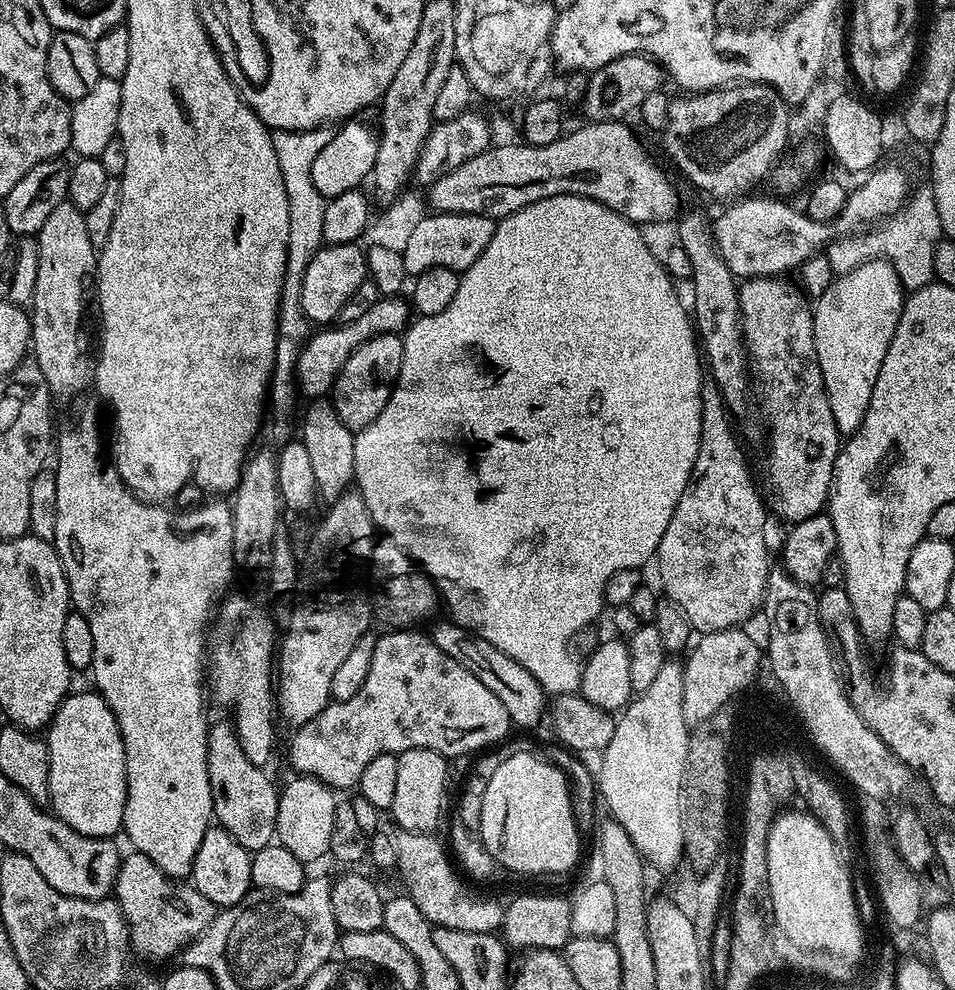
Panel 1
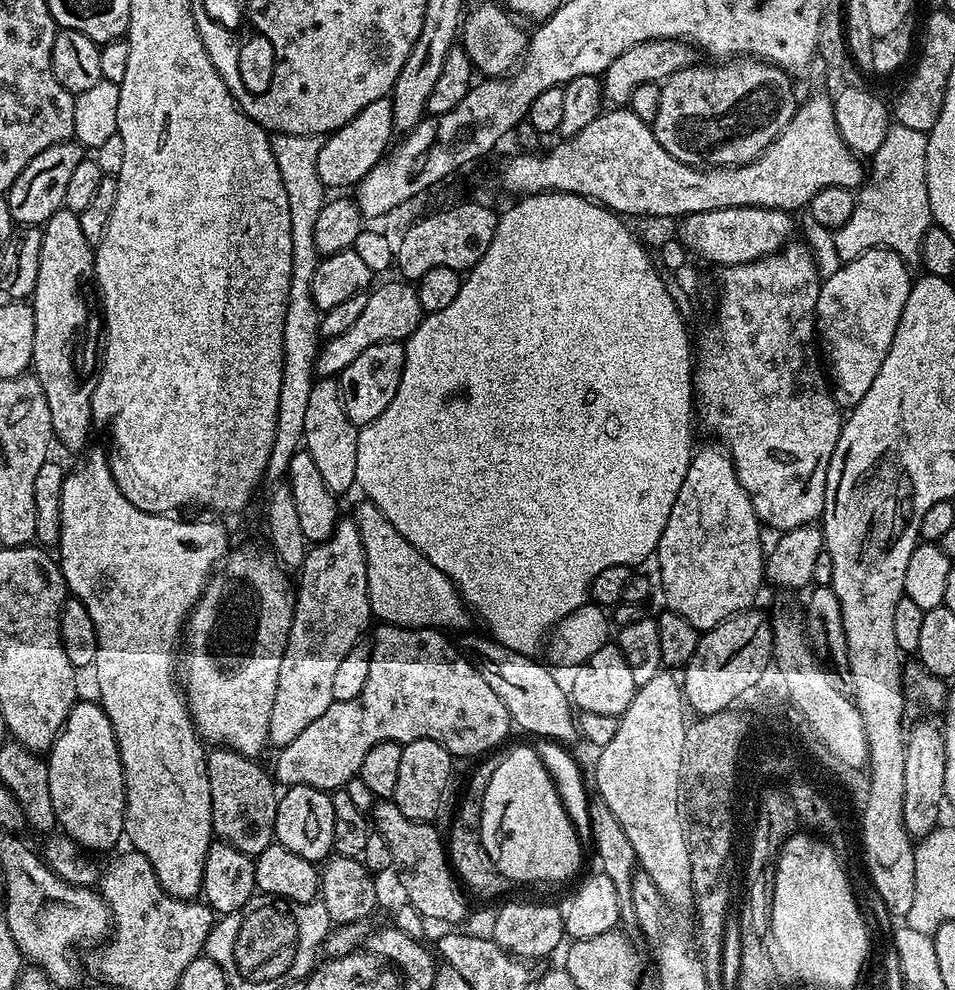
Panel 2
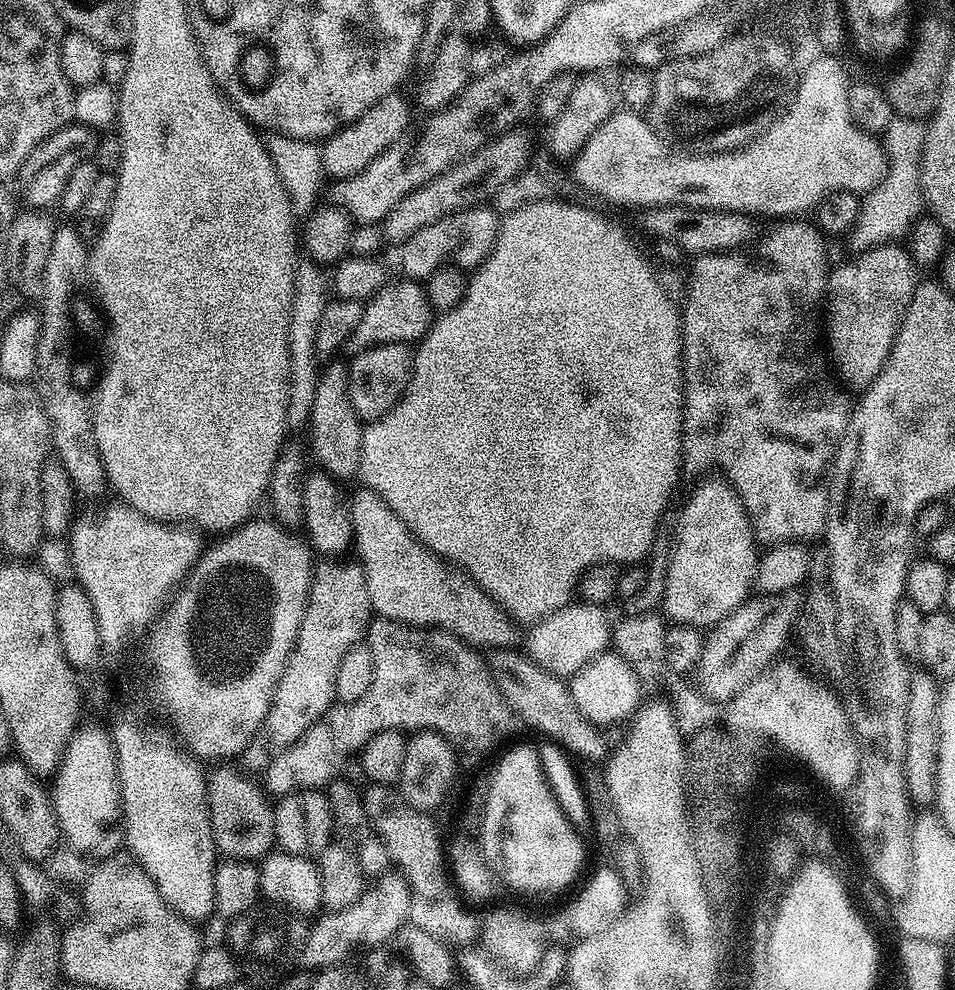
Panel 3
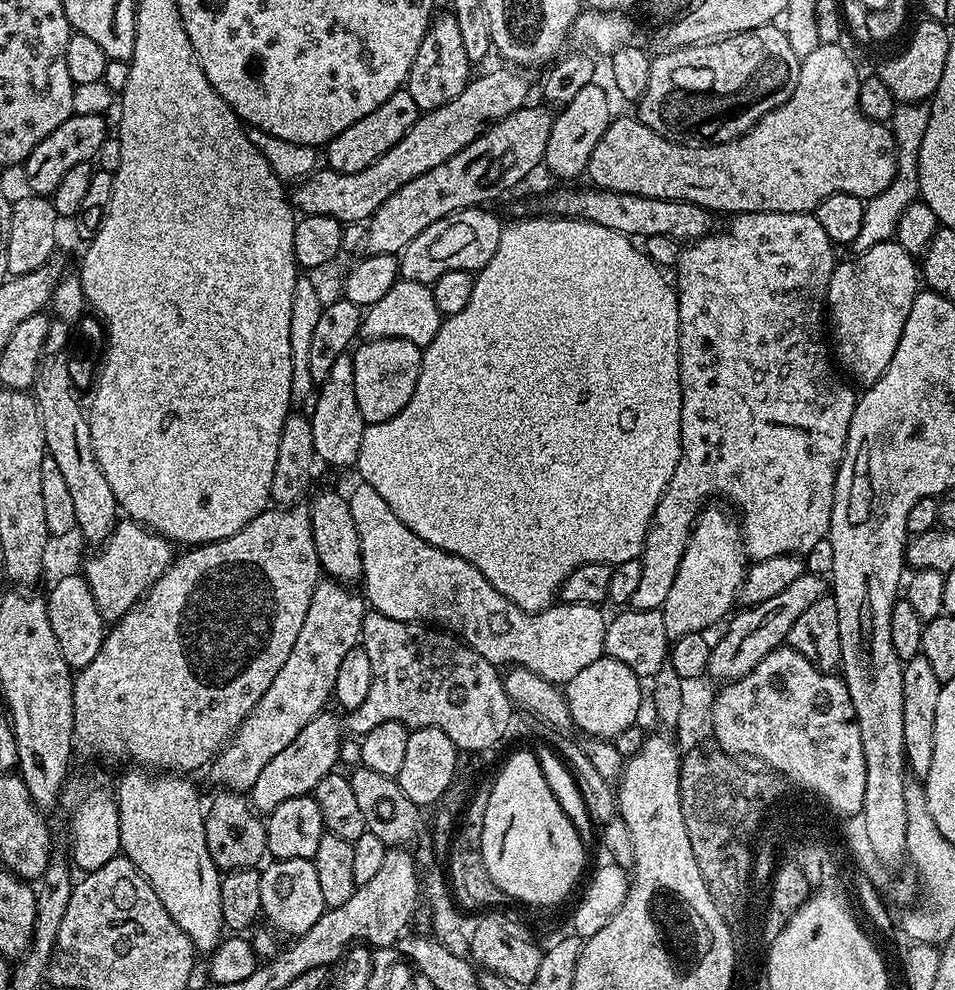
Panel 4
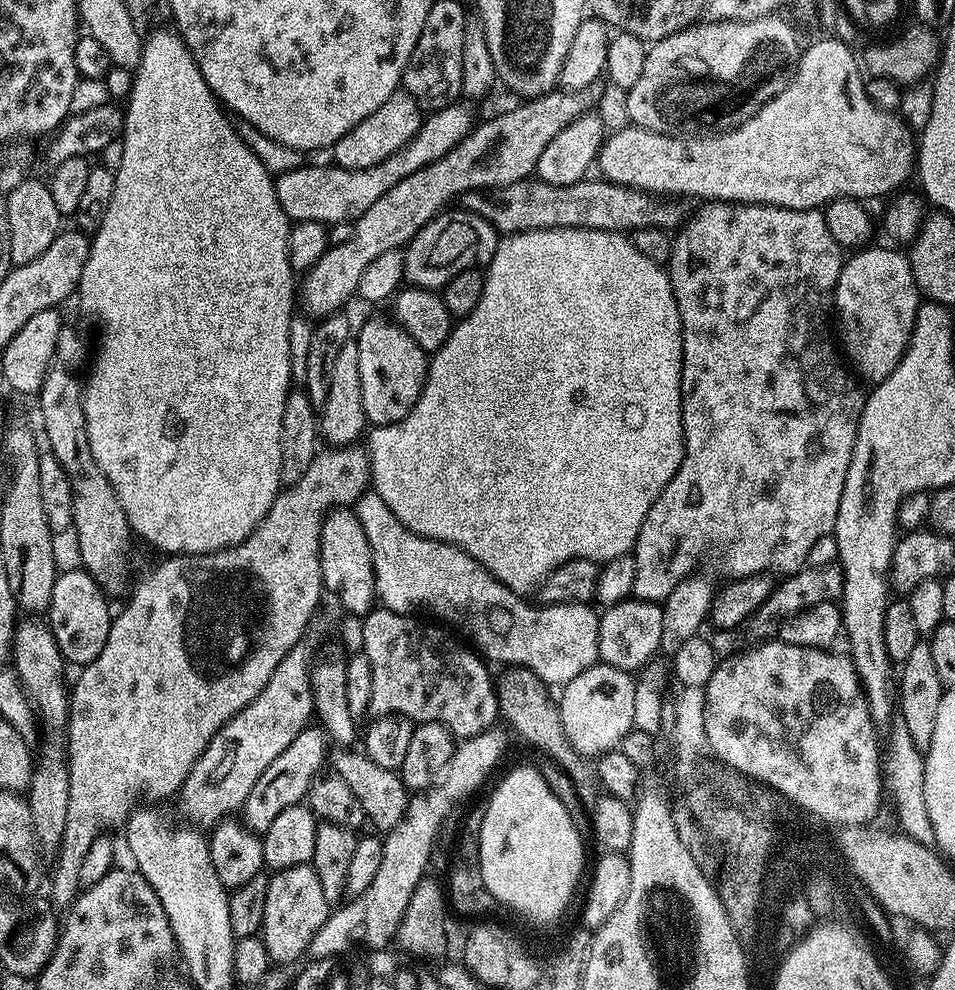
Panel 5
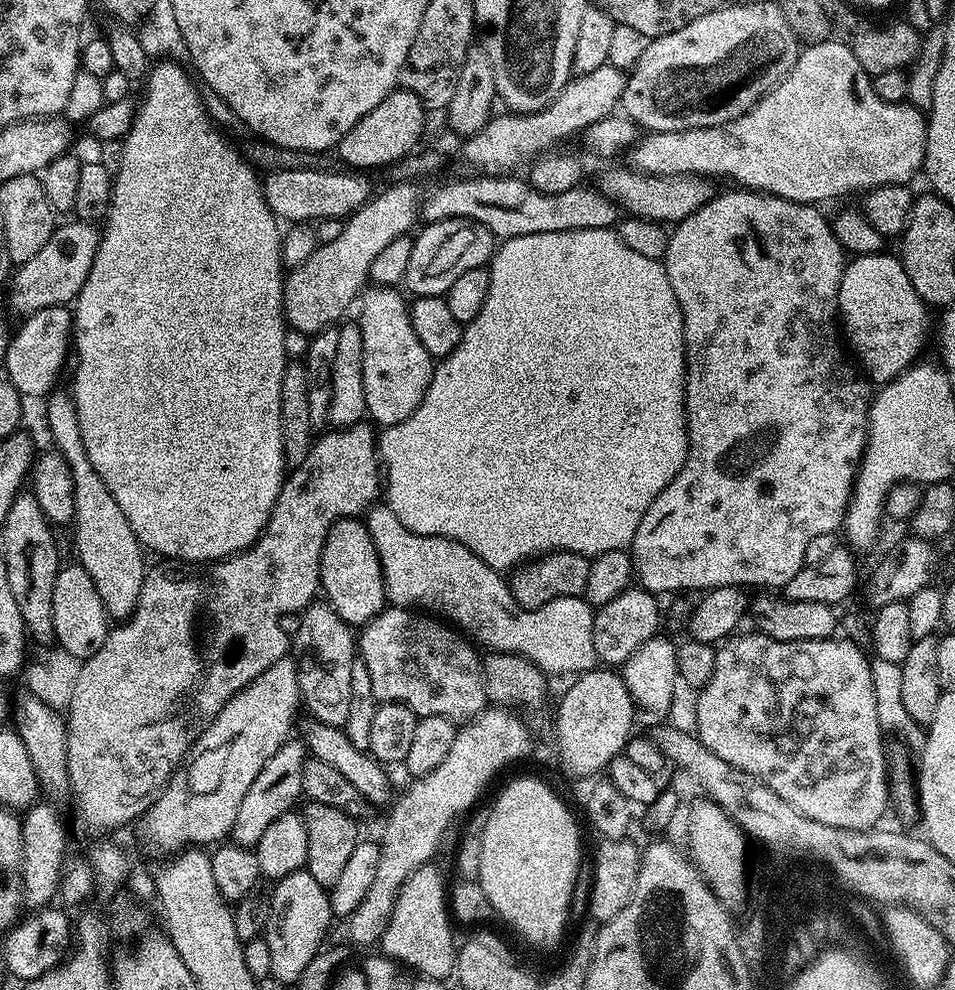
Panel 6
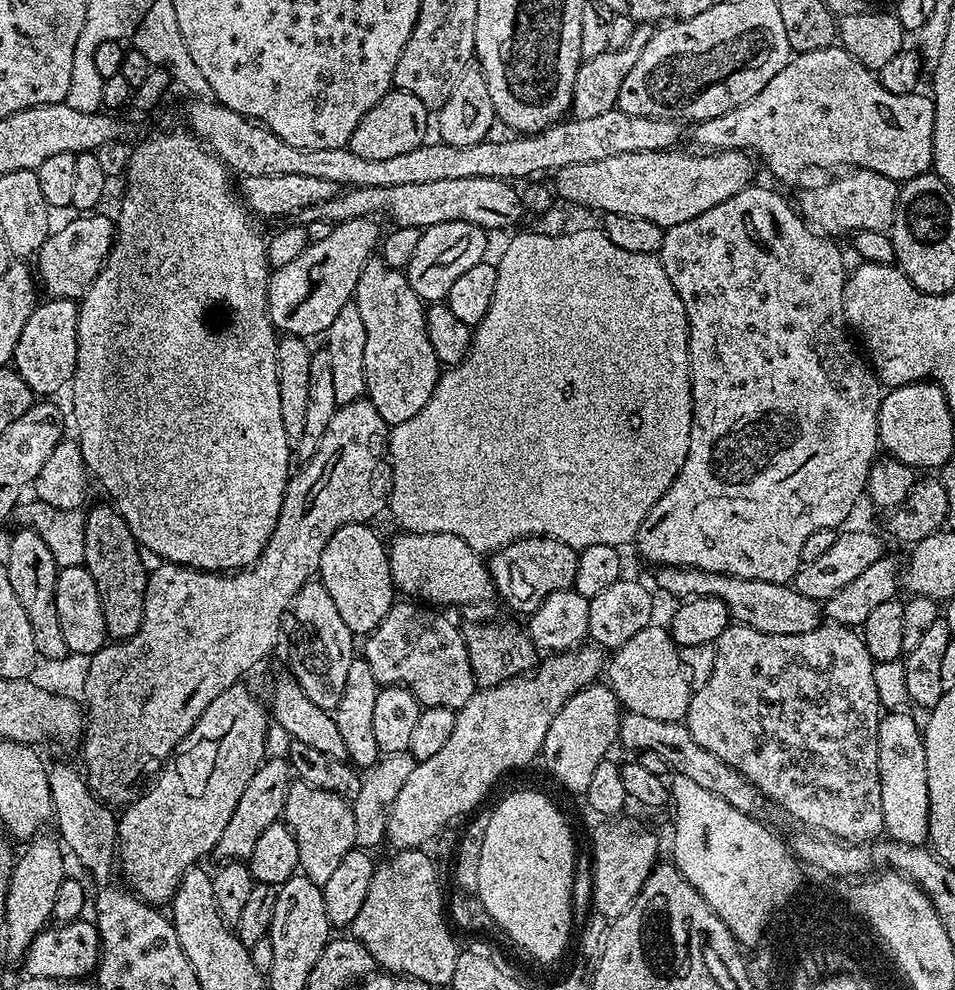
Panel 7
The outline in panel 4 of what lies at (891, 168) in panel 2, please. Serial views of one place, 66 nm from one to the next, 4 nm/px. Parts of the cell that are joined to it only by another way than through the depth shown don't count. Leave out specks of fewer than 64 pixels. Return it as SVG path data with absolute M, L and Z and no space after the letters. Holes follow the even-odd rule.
M897 103L890 121L892 137L896 143L896 173L894 182L882 193L869 197L864 205L861 233L855 240L853 249L857 253L868 250L871 246L887 243L895 235L898 218L906 206L919 197L920 175L918 174L918 154L922 146L922 138L926 138L926 126L930 126L931 107L927 103Z

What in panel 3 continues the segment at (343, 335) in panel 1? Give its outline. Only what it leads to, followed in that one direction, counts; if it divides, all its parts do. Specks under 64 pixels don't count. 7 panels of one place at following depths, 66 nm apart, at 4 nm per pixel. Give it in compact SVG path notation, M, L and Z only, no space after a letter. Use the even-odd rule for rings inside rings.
M399 278L386 282L364 304L362 322L354 326L354 334L350 334L346 345L349 353L362 352L376 344L415 345L430 330L434 313L428 296L424 292L424 284L411 278Z

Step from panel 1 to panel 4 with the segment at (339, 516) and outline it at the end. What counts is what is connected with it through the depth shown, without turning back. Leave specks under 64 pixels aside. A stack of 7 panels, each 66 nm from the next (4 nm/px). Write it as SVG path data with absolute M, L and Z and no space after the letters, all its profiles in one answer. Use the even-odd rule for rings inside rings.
M322 578L318 586L314 586L314 598L310 598L310 610L306 610L306 622L302 622L302 630L298 630L298 639L294 642L294 650L290 650L290 658L282 662L282 670L278 670L274 682L270 682L270 690L262 694L258 706L254 706L252 713L240 723L232 739L217 752L210 765L212 776L220 783L221 789L241 794L252 789L254 782L258 782L258 774L262 774L270 758L286 750L286 746L290 746L290 742L298 738L298 730L304 729L306 722L325 711L327 704L324 703L333 699L332 687L338 674L338 666L342 666L342 658L346 658L346 654L360 644L360 631L366 615L365 597L359 591L351 592L348 588L351 587L347 583L331 578Z

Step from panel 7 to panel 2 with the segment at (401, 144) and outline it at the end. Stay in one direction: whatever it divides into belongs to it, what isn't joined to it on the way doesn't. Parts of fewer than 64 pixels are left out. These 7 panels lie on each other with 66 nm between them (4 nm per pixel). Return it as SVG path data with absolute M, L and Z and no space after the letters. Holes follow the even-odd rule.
M388 96L378 98L378 102L370 102L370 106L358 110L358 114L354 114L354 118L346 122L346 126L331 133L325 139L322 150L318 150L316 173L325 189L348 190L359 184L362 178L366 178L366 174L370 174L370 170L374 170L376 163L384 159L393 143L392 136L395 132L394 106Z

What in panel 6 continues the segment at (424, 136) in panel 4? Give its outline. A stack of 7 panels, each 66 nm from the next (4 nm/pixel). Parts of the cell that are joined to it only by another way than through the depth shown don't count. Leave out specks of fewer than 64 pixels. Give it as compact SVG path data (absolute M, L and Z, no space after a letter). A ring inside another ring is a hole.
M307 166L269 171L272 173L270 173L268 177L265 175L262 180L266 206L270 206L270 210L276 215L277 220L287 222L289 225L329 220L330 218L344 220L351 216L353 212L358 211L367 200L372 199L374 187L372 188L371 182L364 177L367 175L361 174L359 171L340 171L344 172L326 172L318 168L307 168Z

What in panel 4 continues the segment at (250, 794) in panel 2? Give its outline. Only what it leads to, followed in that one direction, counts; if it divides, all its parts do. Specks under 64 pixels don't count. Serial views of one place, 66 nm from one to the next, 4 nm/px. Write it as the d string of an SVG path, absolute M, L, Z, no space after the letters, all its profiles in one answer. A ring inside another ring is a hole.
M220 790L217 791L217 796L213 798L212 805L207 805L206 815L204 818L204 833L206 834L206 846L210 846L210 858L214 858L216 867L220 869L221 873L226 872L238 872L243 868L254 868L257 867L261 862L260 859L265 859L268 847L266 846L266 830L264 829L265 821L262 819L261 813L257 812L255 808L252 807L249 797L247 795L234 792L231 790Z

